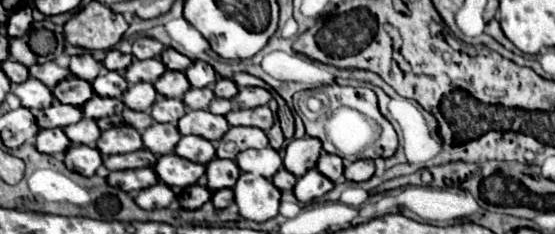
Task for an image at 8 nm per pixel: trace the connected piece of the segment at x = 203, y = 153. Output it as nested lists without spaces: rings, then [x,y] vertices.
[[[188,135],[188,137],[182,137],[174,149],[174,153],[178,157],[184,157],[188,161],[194,161],[194,163],[200,163],[200,165],[206,165],[210,163],[214,157],[216,157],[216,149],[214,145],[204,139],[204,137],[196,137],[196,135]]]

